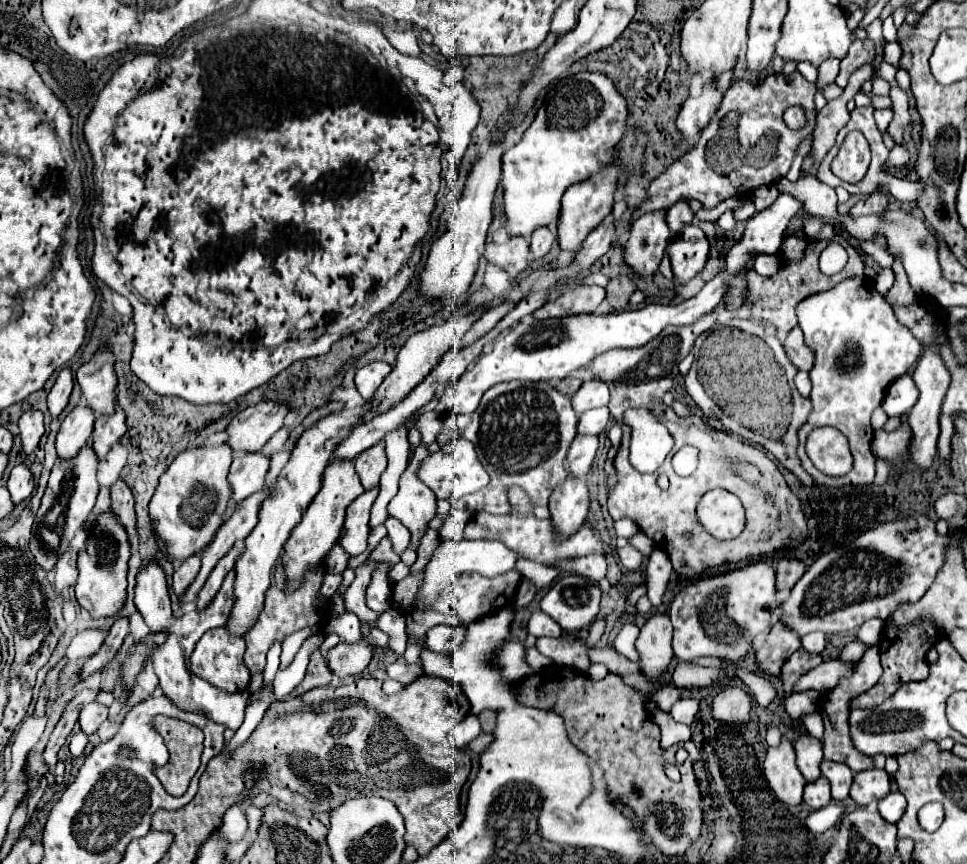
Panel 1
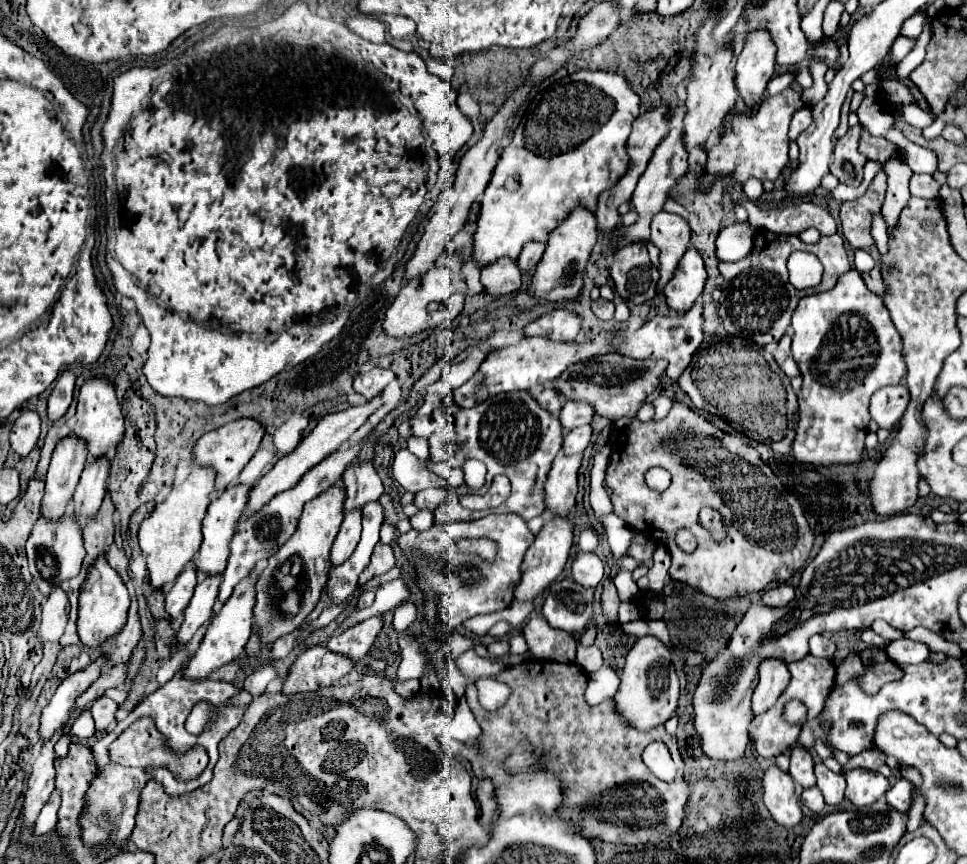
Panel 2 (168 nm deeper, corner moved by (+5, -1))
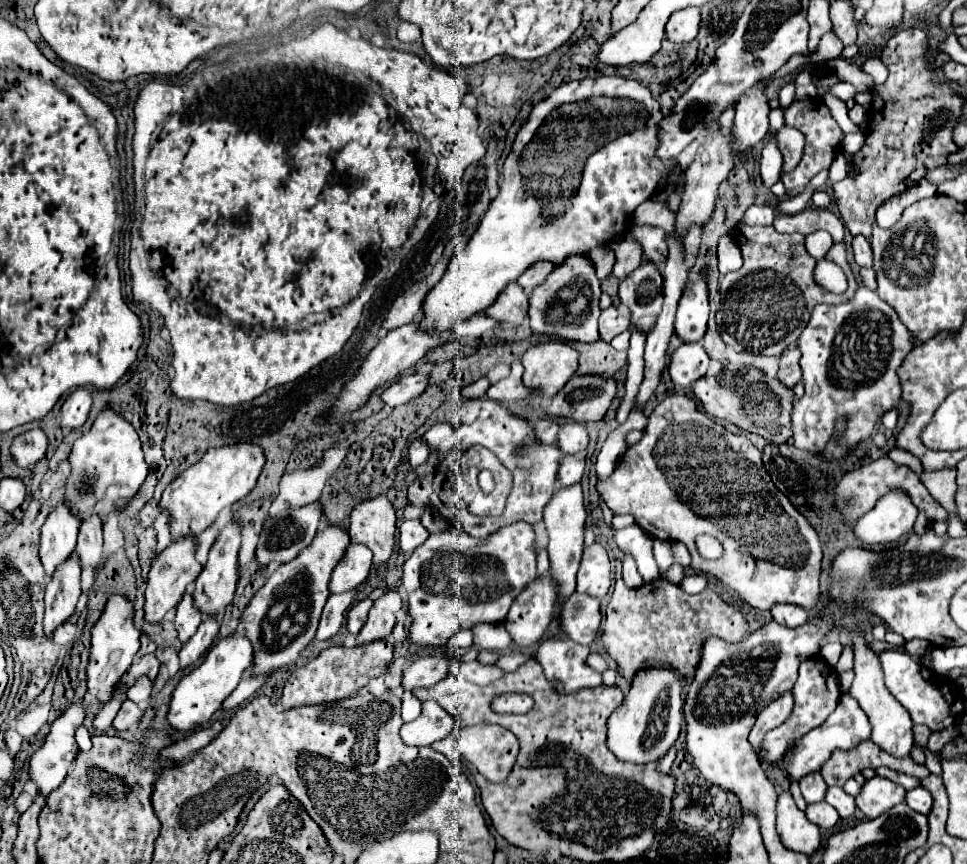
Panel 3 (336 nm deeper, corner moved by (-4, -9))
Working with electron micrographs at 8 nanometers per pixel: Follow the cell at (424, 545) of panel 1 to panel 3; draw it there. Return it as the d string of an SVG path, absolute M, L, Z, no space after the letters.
M403 521L399 527L399 545L403 553L411 553L429 537L429 531L421 525L421 521Z

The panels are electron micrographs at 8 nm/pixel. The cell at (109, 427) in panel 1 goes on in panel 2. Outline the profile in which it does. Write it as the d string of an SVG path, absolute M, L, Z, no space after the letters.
M102 455L102 457L92 457L82 475L80 475L80 481L78 481L78 487L76 487L76 493L72 497L74 501L74 511L78 517L86 519L86 517L92 517L96 515L102 499L104 499L104 483L108 479L108 455Z

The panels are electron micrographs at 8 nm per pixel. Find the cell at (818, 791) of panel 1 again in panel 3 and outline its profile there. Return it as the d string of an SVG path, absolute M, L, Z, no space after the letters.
M819 801L819 803L813 803L813 805L807 805L805 809L805 815L811 823L819 825L821 829L833 829L835 823L839 821L839 813L825 801Z

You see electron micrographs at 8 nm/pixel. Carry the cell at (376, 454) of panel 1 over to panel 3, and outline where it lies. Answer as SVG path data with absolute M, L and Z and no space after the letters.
M385 495L359 503L351 513L349 537L373 551L373 563L387 563L395 543L395 511Z

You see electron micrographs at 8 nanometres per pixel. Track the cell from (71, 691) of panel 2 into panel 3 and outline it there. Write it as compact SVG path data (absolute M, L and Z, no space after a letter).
M83 701L73 703L59 719L55 719L55 723L51 725L51 731L49 731L45 743L43 743L43 747L39 751L35 751L33 757L31 757L31 763L29 763L29 779L37 785L37 789L39 789L39 793L43 797L47 797L53 789L57 789L61 785L61 781L67 775L67 767L73 763L73 759L77 755L79 747L75 743L73 733L77 729L77 725L83 723L83 717L85 717L85 713L83 713Z

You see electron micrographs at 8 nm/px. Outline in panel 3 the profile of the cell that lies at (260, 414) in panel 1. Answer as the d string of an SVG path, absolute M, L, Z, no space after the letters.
M237 443L233 447L209 449L199 463L181 473L165 491L159 507L169 515L169 529L173 541L181 537L195 537L205 531L221 509L241 501L255 487L255 481L265 465L261 447L253 443Z

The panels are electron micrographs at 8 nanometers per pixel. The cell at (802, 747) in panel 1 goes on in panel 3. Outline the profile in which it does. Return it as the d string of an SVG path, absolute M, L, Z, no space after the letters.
M809 773L809 775L805 775L805 779L801 779L799 785L801 785L801 793L803 793L807 805L825 799L827 785L825 785L825 781L823 781L823 777L821 777L819 773Z

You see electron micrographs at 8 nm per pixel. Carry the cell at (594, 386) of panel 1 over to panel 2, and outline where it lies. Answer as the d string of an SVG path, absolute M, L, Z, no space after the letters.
M566 401L560 413L560 423L566 431L590 423L594 417L594 407L586 401Z

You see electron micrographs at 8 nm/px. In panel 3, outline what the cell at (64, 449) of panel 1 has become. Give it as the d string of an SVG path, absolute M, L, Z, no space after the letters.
M59 503L55 513L49 513L43 529L41 529L41 563L45 567L45 579L49 581L57 569L73 551L77 541L77 531L81 521L69 515L63 507L65 503Z

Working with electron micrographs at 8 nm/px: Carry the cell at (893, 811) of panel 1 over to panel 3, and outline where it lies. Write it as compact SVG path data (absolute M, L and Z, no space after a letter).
M917 787L917 789L907 791L907 805L917 813L927 815L931 811L931 807L933 807L933 797L931 797L931 793L927 789Z

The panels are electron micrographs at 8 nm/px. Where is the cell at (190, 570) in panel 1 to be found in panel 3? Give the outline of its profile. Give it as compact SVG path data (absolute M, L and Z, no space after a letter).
M183 595L181 603L177 605L177 617L175 617L175 629L179 633L179 641L185 645L199 629L201 615L197 615L197 609L193 607L193 597Z

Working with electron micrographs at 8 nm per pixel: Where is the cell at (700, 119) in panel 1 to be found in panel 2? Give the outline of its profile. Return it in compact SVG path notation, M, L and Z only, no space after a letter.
M670 129L670 133L666 135L666 139L660 141L660 145L656 147L644 175L640 177L638 185L636 185L636 191L632 195L632 205L634 209L638 211L640 219L630 225L630 227L624 227L626 235L630 237L630 241L638 241L642 237L650 237L648 231L650 231L650 221L652 221L652 215L656 215L658 211L662 211L662 205L666 201L666 193L670 187L676 185L676 181L686 173L688 169L688 151L686 151L686 143L684 143L684 131L680 129Z

